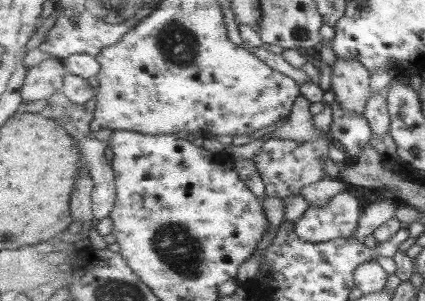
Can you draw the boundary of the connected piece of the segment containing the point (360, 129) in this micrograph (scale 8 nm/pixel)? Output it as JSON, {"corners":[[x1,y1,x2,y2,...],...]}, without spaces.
{"corners":[[331,89,325,92,325,101,331,103,334,110,330,137,352,157,360,157,364,145,370,144,374,136,369,121,359,113,344,111,335,101,335,93]]}

